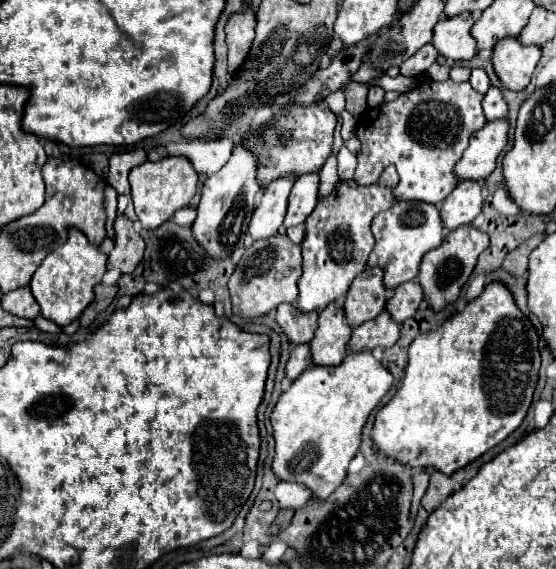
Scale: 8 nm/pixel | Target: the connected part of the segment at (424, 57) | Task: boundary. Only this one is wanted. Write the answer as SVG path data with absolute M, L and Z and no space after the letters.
M426 44L414 56L410 56L404 64L400 65L400 74L416 78L418 74L426 72L434 64L436 58L438 58L438 52L434 52L434 46Z

